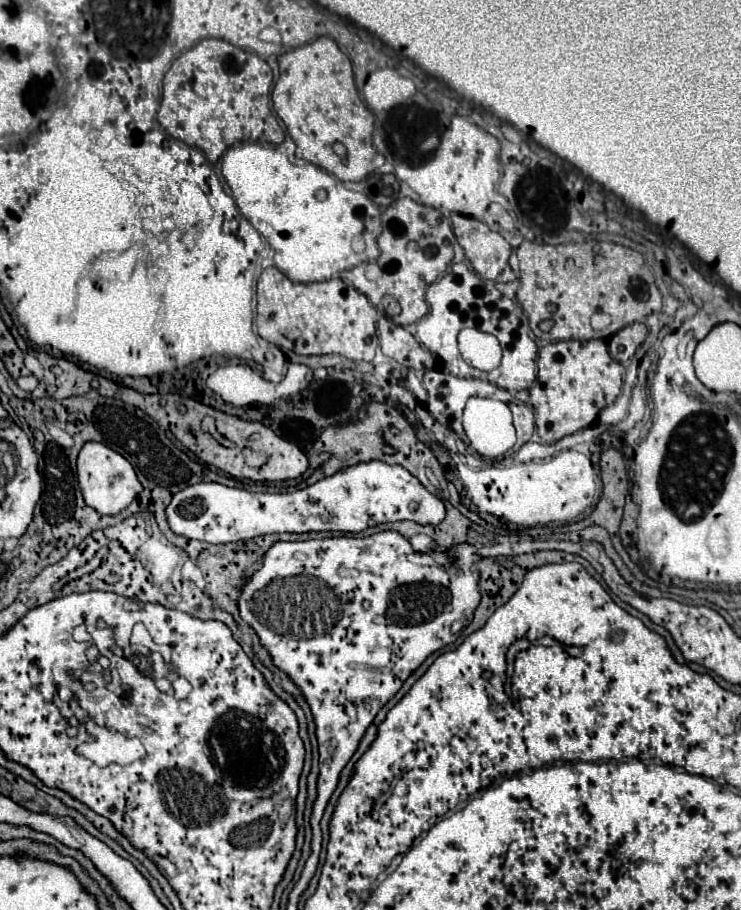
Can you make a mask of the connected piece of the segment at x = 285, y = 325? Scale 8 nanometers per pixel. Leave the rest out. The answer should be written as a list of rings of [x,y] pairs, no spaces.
[[[267,267],[257,285],[257,327],[269,343],[297,355],[339,353],[355,361],[371,361],[377,349],[377,311],[369,299],[341,279],[293,283],[277,267]]]

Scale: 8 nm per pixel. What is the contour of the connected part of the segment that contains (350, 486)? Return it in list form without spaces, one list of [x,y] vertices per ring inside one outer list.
[[[367,461],[345,467],[305,489],[292,489],[285,493],[245,491],[221,483],[189,485],[173,495],[165,515],[171,531],[177,535],[207,543],[231,543],[267,533],[361,533],[371,525],[401,519],[437,525],[445,517],[445,505],[405,467]]]

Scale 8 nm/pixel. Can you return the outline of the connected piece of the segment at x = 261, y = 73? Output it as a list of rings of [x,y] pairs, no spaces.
[[[203,39],[177,57],[163,79],[163,99],[157,113],[161,127],[175,139],[205,151],[215,163],[231,145],[241,141],[283,143],[283,129],[269,107],[271,67],[223,39]]]

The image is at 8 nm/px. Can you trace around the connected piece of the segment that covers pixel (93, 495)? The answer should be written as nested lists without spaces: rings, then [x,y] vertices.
[[[85,443],[77,459],[77,477],[85,497],[85,503],[103,515],[117,515],[137,497],[143,485],[139,483],[133,465],[117,451],[105,447],[103,443]]]

